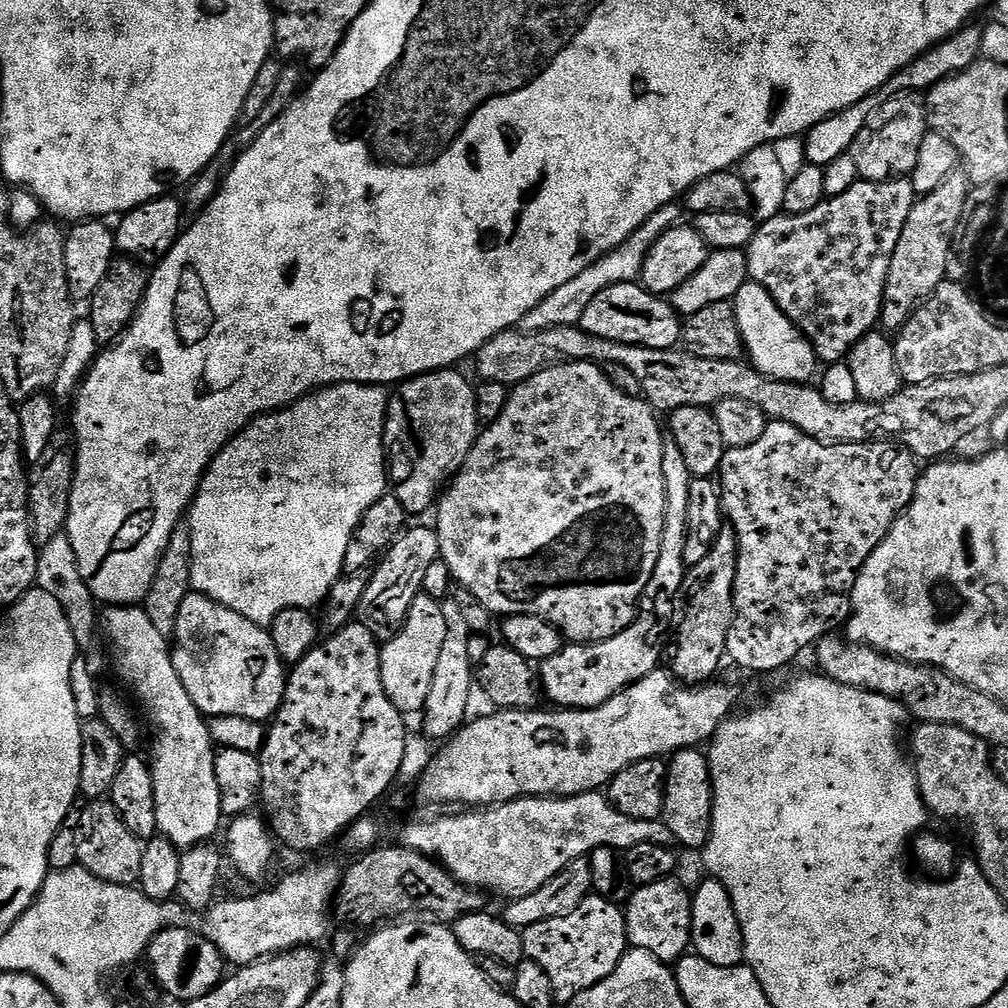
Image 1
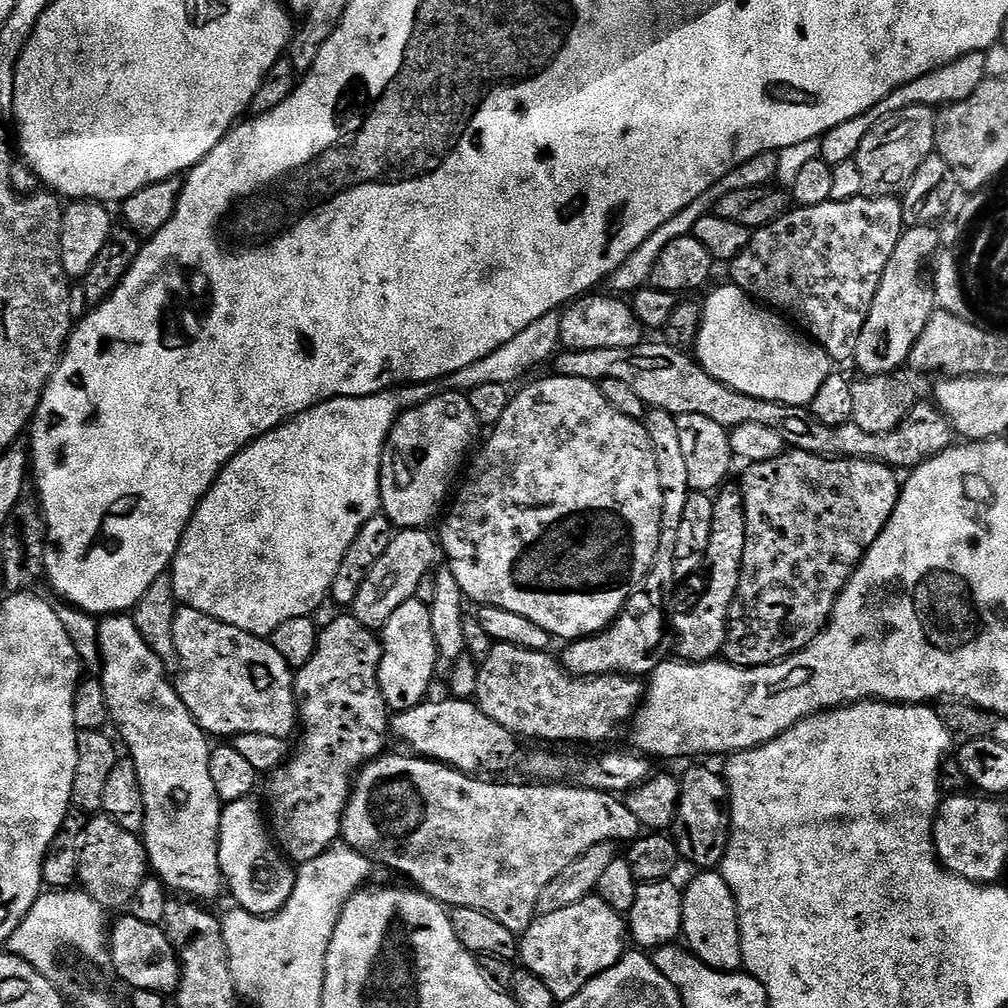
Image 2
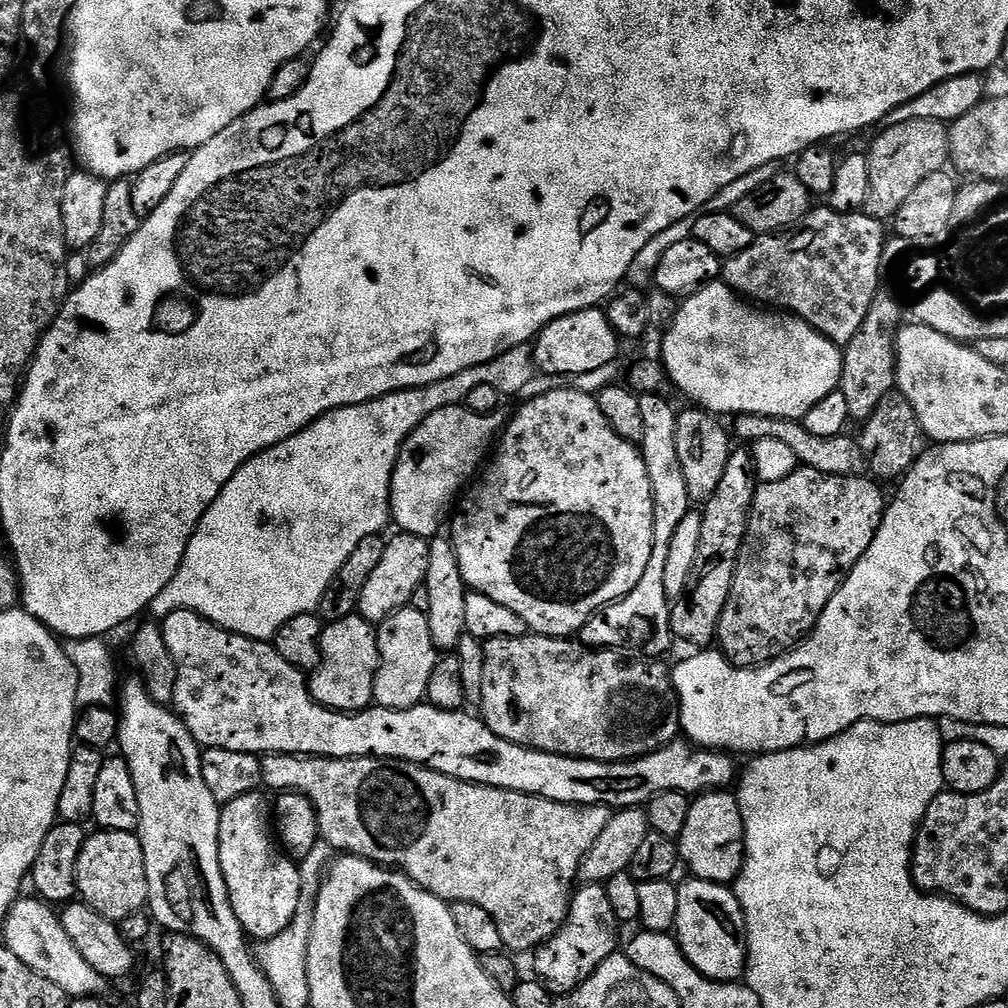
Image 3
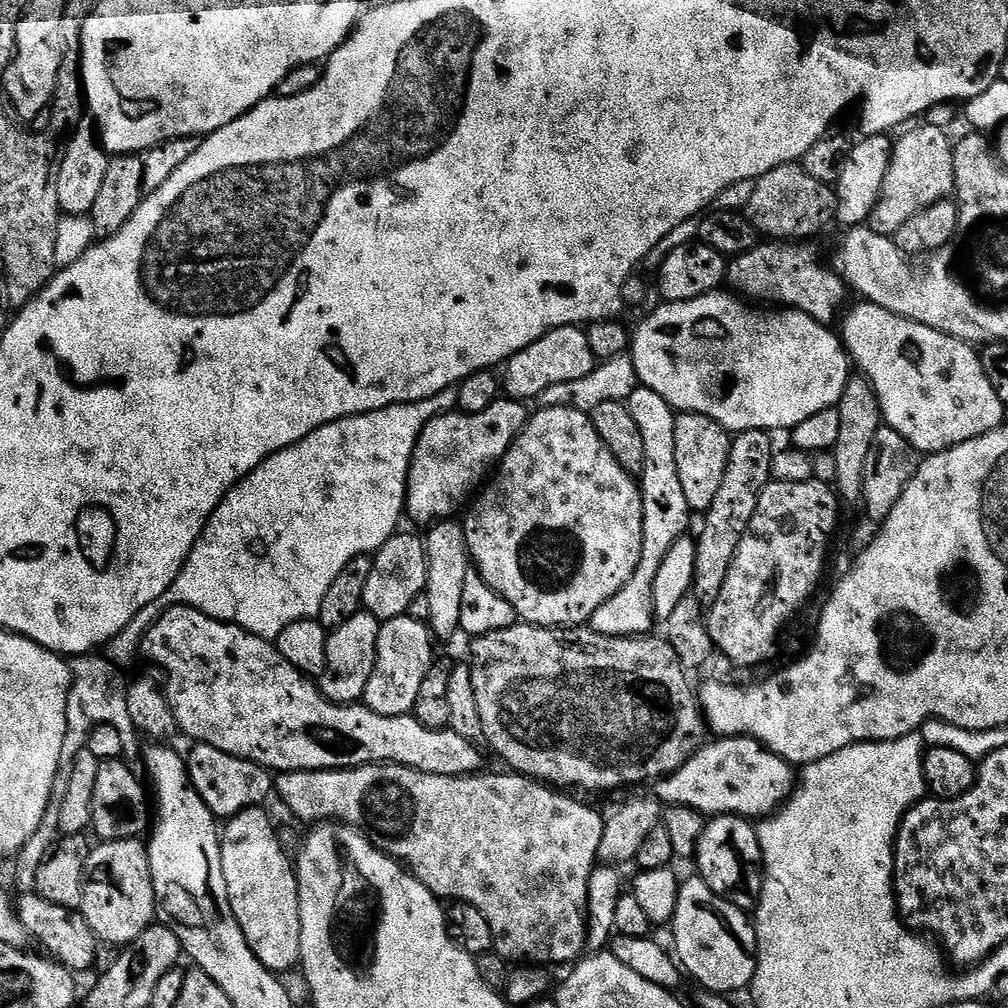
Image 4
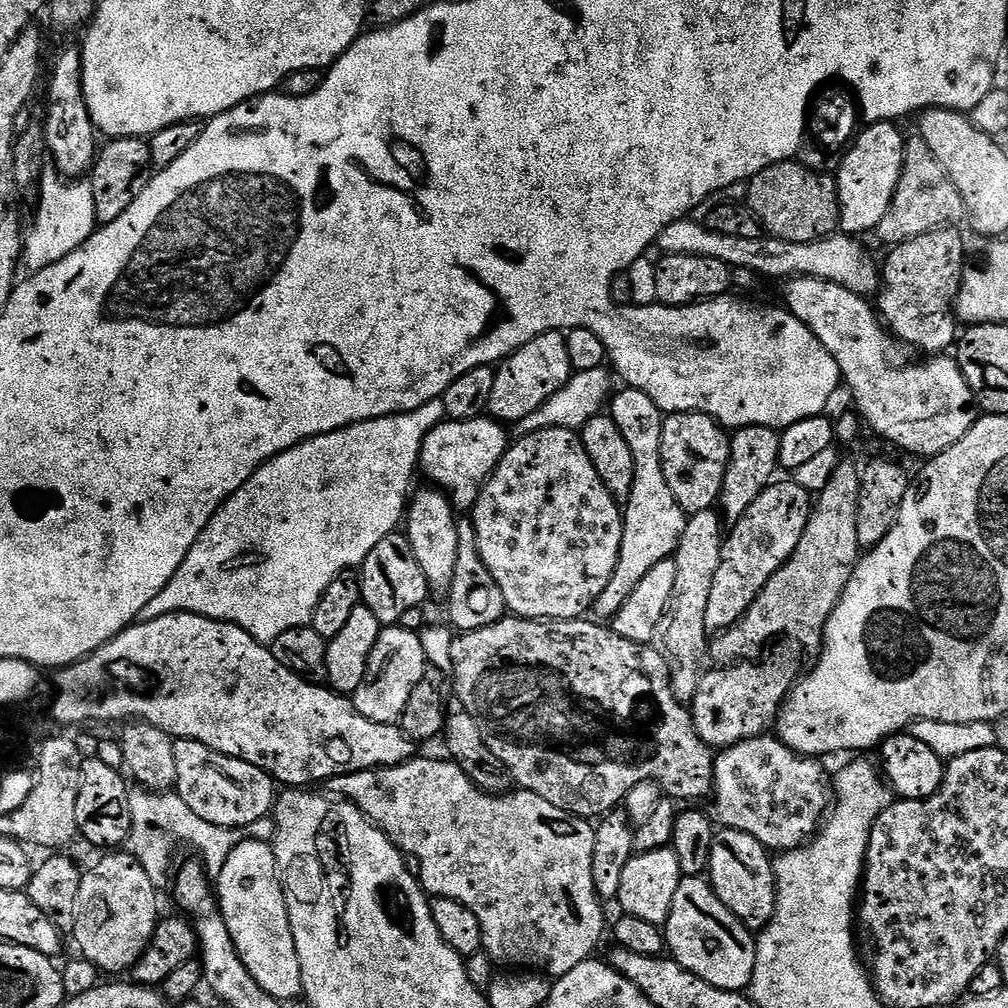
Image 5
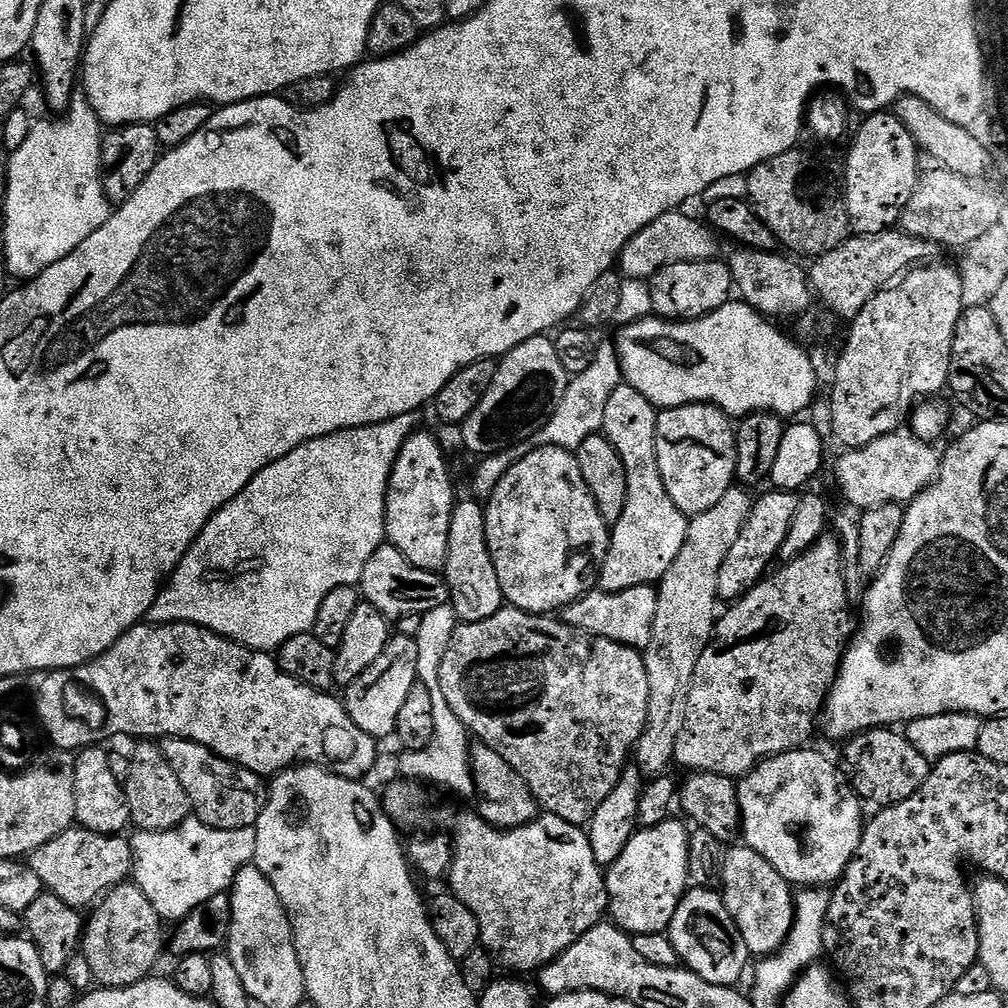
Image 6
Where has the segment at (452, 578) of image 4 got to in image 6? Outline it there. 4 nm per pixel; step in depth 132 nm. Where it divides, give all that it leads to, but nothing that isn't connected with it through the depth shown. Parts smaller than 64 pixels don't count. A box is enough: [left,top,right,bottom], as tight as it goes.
[384,430,458,573]

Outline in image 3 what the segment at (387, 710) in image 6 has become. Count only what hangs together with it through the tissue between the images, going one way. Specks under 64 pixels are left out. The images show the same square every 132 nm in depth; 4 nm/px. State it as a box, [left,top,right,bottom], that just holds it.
[373,607,438,710]

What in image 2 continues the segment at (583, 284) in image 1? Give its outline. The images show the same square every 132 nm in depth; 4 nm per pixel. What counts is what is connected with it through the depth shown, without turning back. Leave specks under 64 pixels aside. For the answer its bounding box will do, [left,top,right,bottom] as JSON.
[446,152,781,394]

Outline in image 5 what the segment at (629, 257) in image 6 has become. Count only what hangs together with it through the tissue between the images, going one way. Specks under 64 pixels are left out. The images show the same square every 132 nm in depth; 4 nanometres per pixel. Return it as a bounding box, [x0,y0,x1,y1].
[655,218,882,298]

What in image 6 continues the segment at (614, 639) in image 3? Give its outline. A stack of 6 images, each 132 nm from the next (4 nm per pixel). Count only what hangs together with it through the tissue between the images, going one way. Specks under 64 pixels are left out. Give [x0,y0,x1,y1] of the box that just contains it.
[598,382,689,592]

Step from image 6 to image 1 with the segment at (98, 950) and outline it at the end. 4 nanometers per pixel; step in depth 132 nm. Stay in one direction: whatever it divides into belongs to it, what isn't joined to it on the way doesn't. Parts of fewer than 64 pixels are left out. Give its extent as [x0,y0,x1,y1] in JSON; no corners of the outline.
[78,798,144,885]

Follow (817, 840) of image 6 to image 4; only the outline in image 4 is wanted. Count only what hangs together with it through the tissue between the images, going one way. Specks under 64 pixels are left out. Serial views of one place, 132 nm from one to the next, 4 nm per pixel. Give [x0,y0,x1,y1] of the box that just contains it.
[654,736,794,818]

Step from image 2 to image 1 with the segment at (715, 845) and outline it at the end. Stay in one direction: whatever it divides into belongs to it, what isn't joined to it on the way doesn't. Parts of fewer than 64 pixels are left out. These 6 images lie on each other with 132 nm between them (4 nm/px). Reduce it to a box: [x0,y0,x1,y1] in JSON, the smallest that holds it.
[662,748,712,850]

